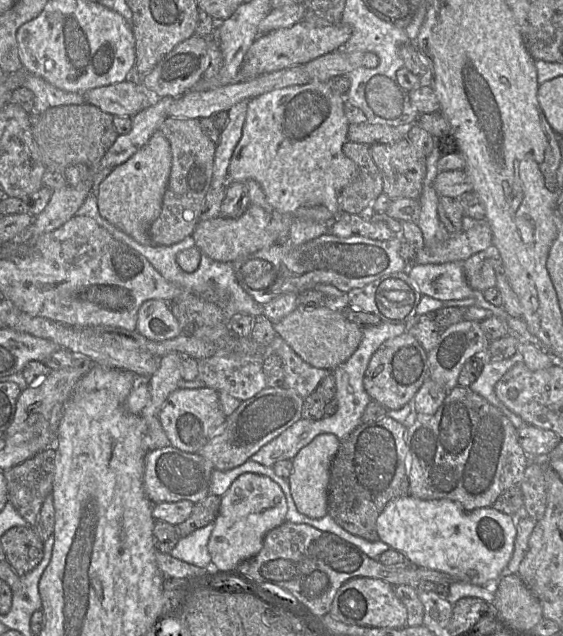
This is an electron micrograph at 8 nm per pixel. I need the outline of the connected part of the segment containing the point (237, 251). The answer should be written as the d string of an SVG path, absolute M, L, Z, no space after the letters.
M251 204L238 218L219 216L209 220L200 220L191 236L201 254L205 254L215 261L230 263L246 254L267 248L278 242L276 236L272 234L270 213L255 204Z

